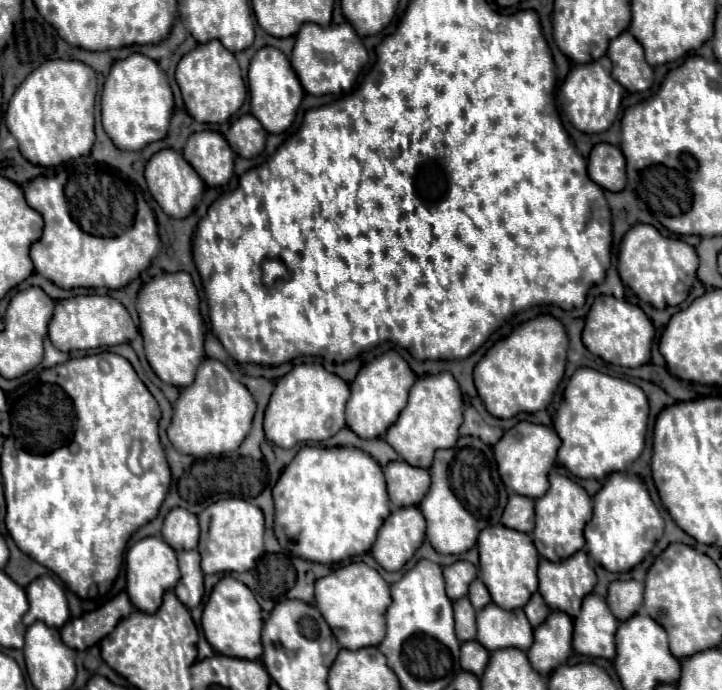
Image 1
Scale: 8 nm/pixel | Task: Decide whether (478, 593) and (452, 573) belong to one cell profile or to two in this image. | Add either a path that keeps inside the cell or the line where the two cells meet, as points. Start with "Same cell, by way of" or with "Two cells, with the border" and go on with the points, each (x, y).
Two cells, with the border (467, 596), (471, 583), (478, 577)

